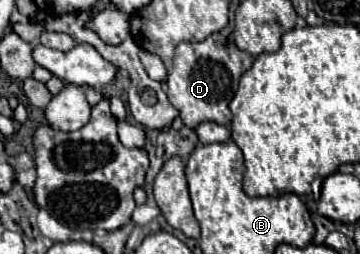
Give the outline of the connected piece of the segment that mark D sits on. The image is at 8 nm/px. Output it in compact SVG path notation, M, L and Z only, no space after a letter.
M211 34L203 42L183 42L175 48L173 68L167 74L167 96L179 110L179 116L187 128L195 128L201 122L217 122L223 126L231 124L229 102L237 92L239 76L251 68L253 56L239 50L221 34Z

